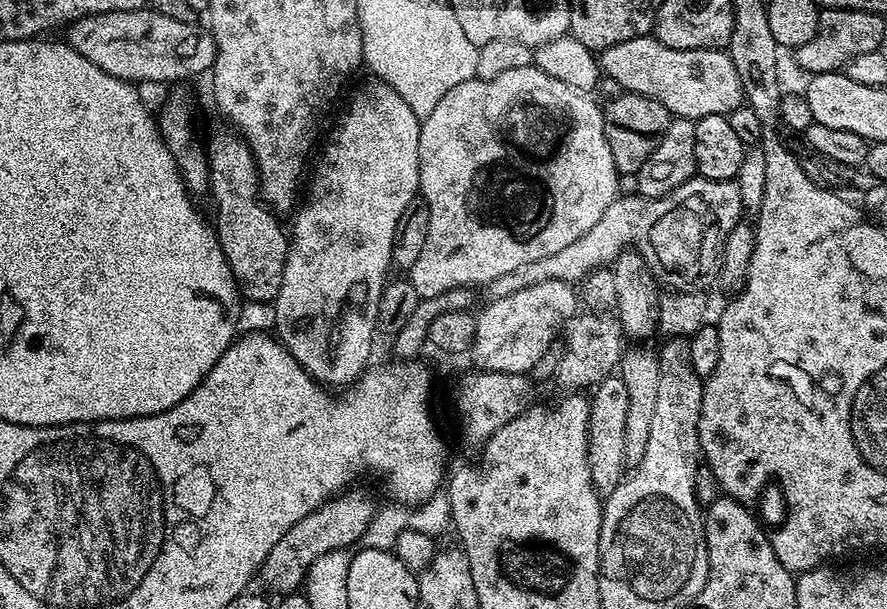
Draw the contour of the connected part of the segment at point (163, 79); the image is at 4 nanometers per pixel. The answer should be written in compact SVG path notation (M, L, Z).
M145 6L138 10L107 12L73 20L66 28L66 43L78 50L82 58L94 62L94 66L106 70L106 74L114 78L171 85L203 72L204 75L211 73L216 63L216 40L202 24L178 22L178 18L166 18L166 14L158 14L150 6Z

